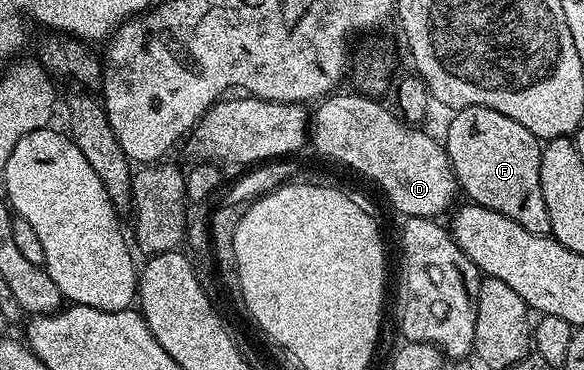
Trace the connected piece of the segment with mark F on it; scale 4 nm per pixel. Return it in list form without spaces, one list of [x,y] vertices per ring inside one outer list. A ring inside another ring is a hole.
[[[462,107],[454,115],[457,116],[445,131],[443,146],[464,198],[503,213],[503,217],[511,217],[511,221],[531,233],[549,235],[551,217],[547,213],[547,201],[543,201],[539,177],[542,140],[536,139],[531,129],[523,129],[519,121],[511,121],[511,117],[503,117],[495,109]]]

